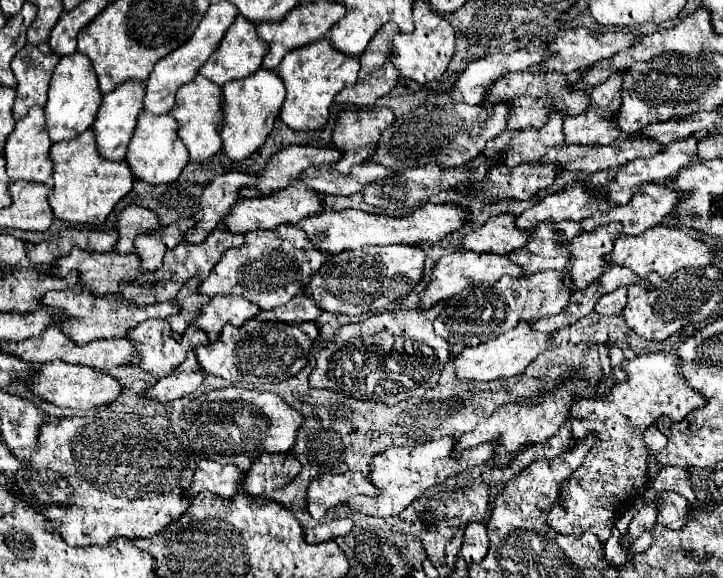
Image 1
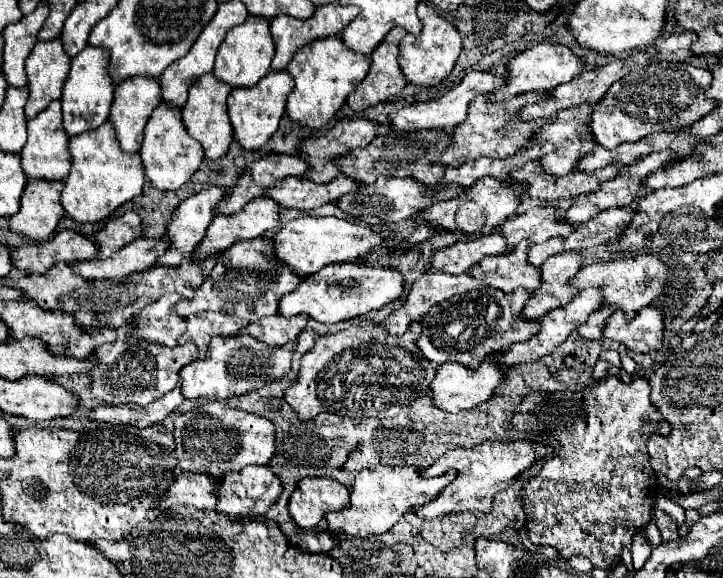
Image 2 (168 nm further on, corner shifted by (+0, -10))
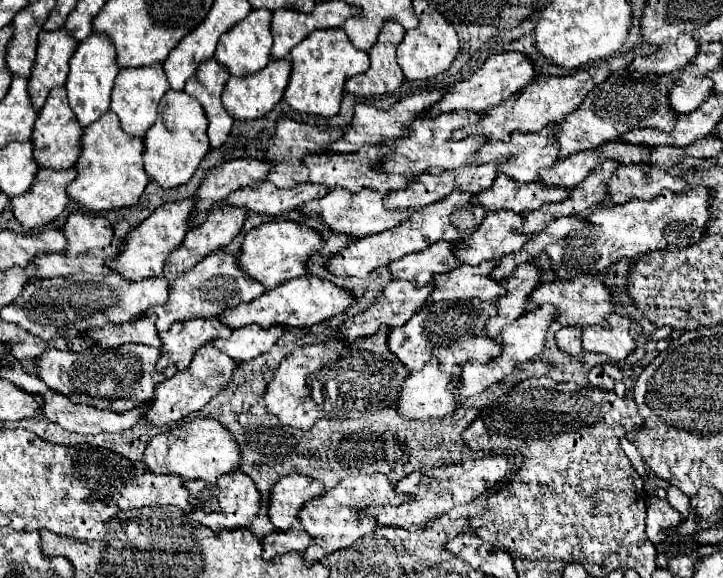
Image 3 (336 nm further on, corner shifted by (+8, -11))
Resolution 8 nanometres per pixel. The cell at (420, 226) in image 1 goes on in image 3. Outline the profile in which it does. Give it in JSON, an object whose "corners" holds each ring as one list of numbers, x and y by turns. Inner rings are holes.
{"corners":[[268,221,246,233,238,255,240,269,248,275,248,279,258,279,258,283,262,283,266,289,274,289,284,281,304,277,306,259,314,251,322,249,322,245,322,237,314,229,294,221]]}

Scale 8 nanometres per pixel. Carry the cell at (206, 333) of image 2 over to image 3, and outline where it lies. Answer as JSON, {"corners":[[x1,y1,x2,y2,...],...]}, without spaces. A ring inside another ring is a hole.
{"corners":[[192,319,184,323,174,323,168,331,160,333,162,349,156,363,156,371,176,365,176,369,186,369,202,345,214,339,228,339,230,327,224,327,218,319]]}

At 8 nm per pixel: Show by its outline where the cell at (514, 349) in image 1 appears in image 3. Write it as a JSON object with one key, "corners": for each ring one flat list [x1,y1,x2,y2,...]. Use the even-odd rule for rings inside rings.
{"corners":[[436,361,428,367,410,373,404,379,396,399,396,409,404,419,442,419,456,407,454,399,454,375,440,371]]}

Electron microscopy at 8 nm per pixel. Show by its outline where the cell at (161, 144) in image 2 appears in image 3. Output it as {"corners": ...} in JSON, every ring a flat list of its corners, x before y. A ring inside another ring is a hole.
{"corners":[[172,89,160,99,158,113,160,113,158,121,148,129,144,137,144,145,146,145,144,167,150,179,154,179,160,187,172,189,172,187,188,183,192,173,196,171,204,155,208,153,210,149,208,135,206,135,208,119,200,103,196,103,184,91,172,91]]}

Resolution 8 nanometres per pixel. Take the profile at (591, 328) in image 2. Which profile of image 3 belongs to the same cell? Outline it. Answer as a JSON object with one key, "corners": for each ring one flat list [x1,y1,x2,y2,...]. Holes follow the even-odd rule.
{"corners":[[562,327,554,335,556,347,568,355,580,355,582,353,580,337,582,337,582,327]]}

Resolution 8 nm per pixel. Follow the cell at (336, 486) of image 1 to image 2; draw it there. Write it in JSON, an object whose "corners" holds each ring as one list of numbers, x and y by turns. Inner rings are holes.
{"corners":[[304,478,290,496,290,516,300,528,310,530,324,520,324,514,348,506,348,498,350,490,338,480]]}

